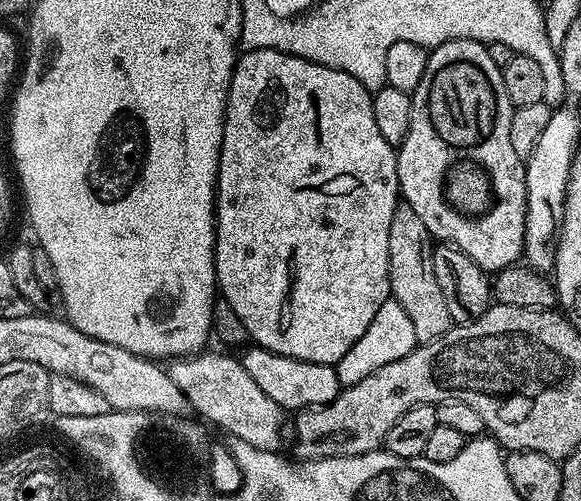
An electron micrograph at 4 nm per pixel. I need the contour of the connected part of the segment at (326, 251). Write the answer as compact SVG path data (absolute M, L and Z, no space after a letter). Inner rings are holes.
M251 48L251 49L249 49L249 50L246 50L246 51L243 51L243 52L242 52L242 53L241 53L241 55L239 55L239 57L238 57L238 59L237 59L237 61L236 61L236 63L235 63L235 65L234 65L234 73L233 73L233 74L232 74L232 82L231 82L231 83L230 83L230 89L229 89L229 90L228 90L228 98L227 98L227 99L226 99L226 121L225 121L225 122L224 122L224 126L223 126L223 127L222 127L222 145L221 145L221 146L220 146L220 158L219 158L219 159L218 159L218 186L217 186L217 189L216 189L216 199L215 199L215 202L214 202L214 278L215 278L215 281L216 281L216 284L217 284L217 287L218 287L218 288L219 288L219 289L220 289L220 296L221 296L221 299L223 299L223 300L226 300L226 301L227 301L227 302L228 302L228 303L230 303L230 305L231 305L231 306L232 306L232 310L236 310L236 314L240 314L240 322L244 322L244 326L245 326L245 327L246 327L246 334L247 334L247 337L249 337L249 339L250 339L250 340L251 340L251 341L253 341L253 343L254 343L254 344L255 344L255 345L257 345L257 347L260 347L260 348L266 348L266 349L268 349L268 351L269 351L269 352L275 352L275 353L276 353L276 354L280 354L280 355L281 355L281 356L287 356L287 357L288 357L288 358L296 358L296 359L297 359L297 360L303 360L303 361L304 361L304 362L316 362L316 363L317 363L317 364L329 364L329 365L331 365L331 366L334 366L334 365L337 365L337 363L338 363L338 360L339 360L339 359L340 359L340 358L344 358L344 354L348 354L348 350L352 350L352 346L356 346L356 338L360 338L360 334L364 334L364 330L368 330L368 326L369 326L369 325L370 325L370 323L371 323L371 322L372 322L372 318L376 318L376 310L380 310L380 306L384 306L384 302L385 302L385 301L386 301L386 300L389 300L389 299L391 299L391 294L390 294L390 263L389 263L389 262L388 262L388 230L392 230L392 214L396 214L396 210L397 210L397 209L398 209L398 205L399 205L399 203L400 203L400 189L399 189L399 186L398 186L398 153L397 153L397 151L396 151L396 148L395 148L395 145L392 145L392 144L389 144L389 143L388 143L388 142L384 142L384 137L383 137L383 136L382 136L382 135L381 135L381 134L380 134L380 129L378 129L378 128L377 128L377 127L376 127L376 117L374 117L374 115L373 115L373 114L372 114L372 102L373 102L373 101L374 101L374 98L373 98L373 95L372 95L372 94L371 94L371 93L370 93L370 91L368 91L368 90L367 90L367 89L366 89L366 88L365 88L365 86L363 86L363 85L362 85L362 84L361 84L361 83L360 83L360 82L356 82L356 78L352 78L352 74L344 74L344 70L332 70L332 66L320 66L320 65L319 65L319 64L317 64L317 63L316 63L316 62L312 62L312 61L311 61L311 60L305 60L305 59L304 59L304 58L300 58L300 57L299 57L299 56L293 56L293 55L292 55L292 54L288 54L288 53L287 53L287 52L281 52L281 51L280 51L280 50L272 50L272 49L271 49L271 48Z

